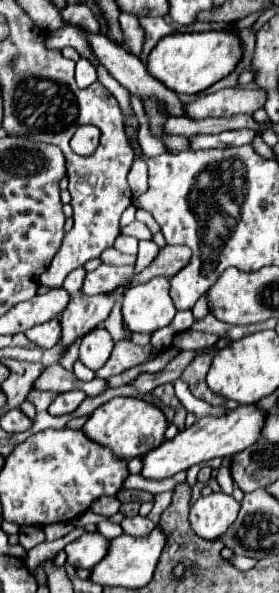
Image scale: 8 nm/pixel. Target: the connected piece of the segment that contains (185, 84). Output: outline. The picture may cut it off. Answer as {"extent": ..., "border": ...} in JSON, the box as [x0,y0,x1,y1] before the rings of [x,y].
{"extent":[148,33,242,95],"border":[[[174,33],[162,39],[148,55],[148,73],[180,95],[198,95],[216,81],[224,79],[242,57],[240,39],[234,33]]]}

